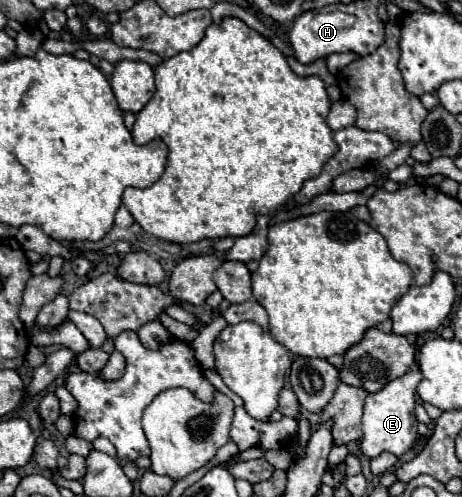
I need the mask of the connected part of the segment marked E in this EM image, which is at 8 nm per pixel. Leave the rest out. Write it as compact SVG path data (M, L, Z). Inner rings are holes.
M412 367L406 375L390 381L384 389L378 393L370 393L366 397L364 405L364 417L362 417L362 431L364 437L360 441L360 451L364 457L374 459L382 451L390 451L396 457L402 457L418 439L417 422L414 417L414 405L416 405L416 387L422 379L422 373L418 367Z

